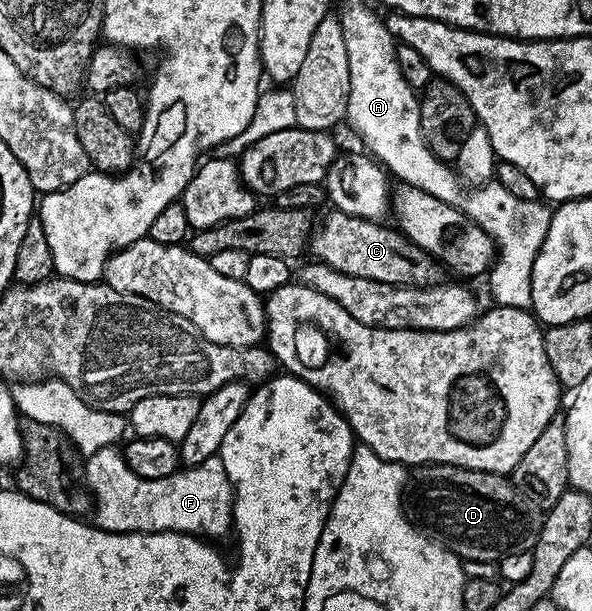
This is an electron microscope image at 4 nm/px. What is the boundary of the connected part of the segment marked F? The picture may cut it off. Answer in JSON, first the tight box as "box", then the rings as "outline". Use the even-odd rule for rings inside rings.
{"box":[84,446,234,541],"outline":[[[117,446],[92,453],[84,463],[84,478],[92,496],[93,526],[101,531],[178,531],[218,541],[234,525],[234,486],[218,455],[195,467],[159,479],[136,477]]]}

